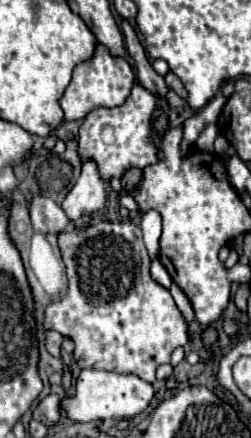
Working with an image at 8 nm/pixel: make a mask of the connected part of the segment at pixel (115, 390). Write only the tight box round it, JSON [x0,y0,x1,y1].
[62,368,156,422]

